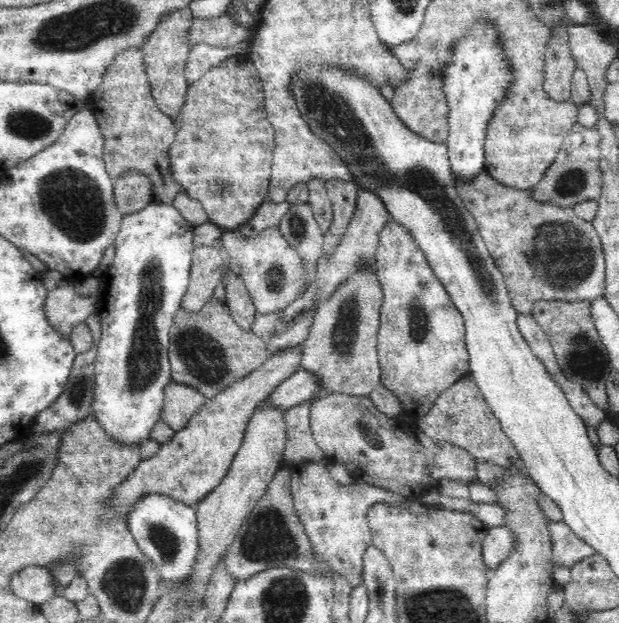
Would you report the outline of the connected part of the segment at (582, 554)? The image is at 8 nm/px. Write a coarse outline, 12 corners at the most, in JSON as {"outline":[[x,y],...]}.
{"outline":[[547,519],[554,570],[597,553],[564,521]]}

